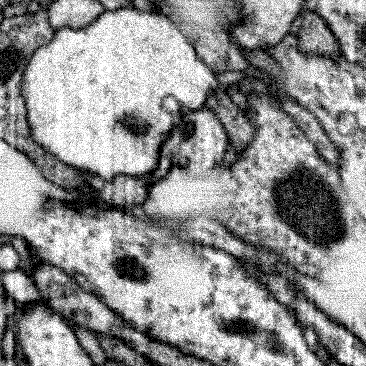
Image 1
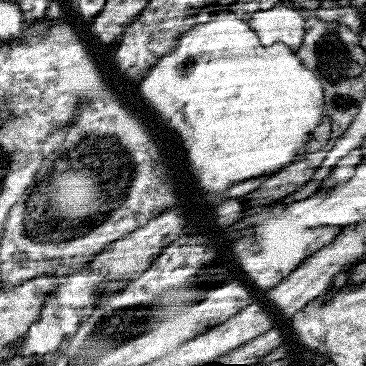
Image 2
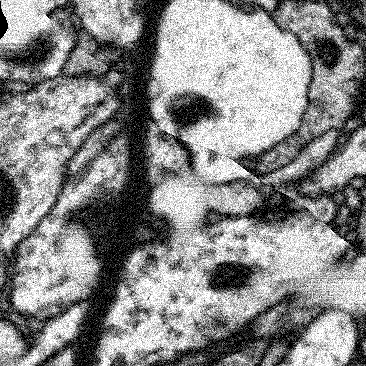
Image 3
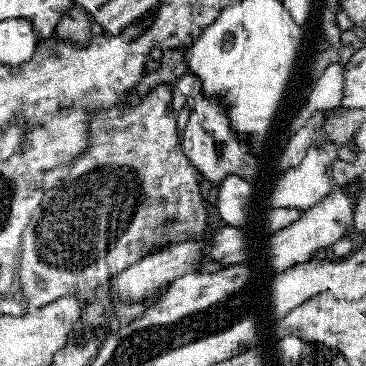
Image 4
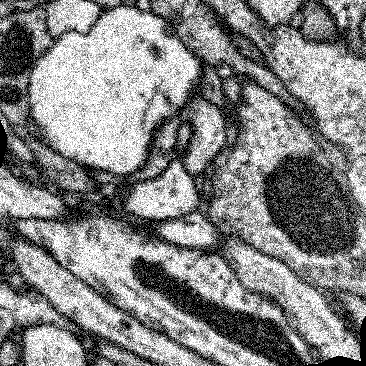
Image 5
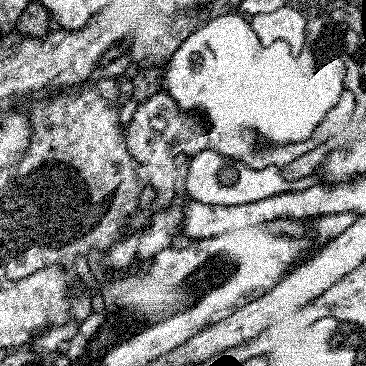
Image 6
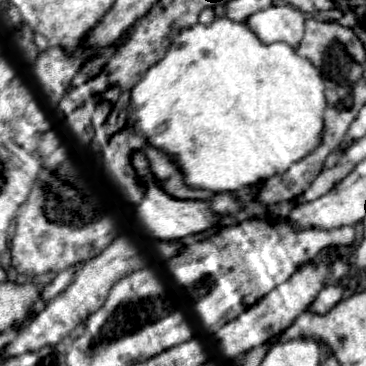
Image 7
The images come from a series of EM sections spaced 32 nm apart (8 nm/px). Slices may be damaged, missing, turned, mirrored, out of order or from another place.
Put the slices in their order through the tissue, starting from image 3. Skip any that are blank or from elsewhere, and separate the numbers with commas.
3, 1, 7, 5, 2, 4, 6

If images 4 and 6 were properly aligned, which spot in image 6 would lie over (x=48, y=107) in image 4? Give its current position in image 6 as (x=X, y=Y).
(x=3, y=105)

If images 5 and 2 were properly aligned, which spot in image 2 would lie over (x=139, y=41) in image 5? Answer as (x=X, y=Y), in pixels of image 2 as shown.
(x=206, y=55)

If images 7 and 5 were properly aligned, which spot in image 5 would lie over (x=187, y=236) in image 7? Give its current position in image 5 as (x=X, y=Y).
(x=156, y=220)

